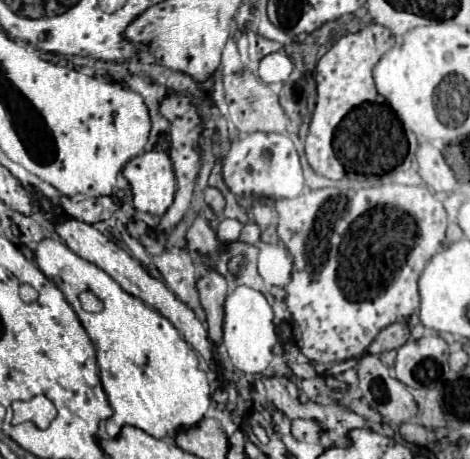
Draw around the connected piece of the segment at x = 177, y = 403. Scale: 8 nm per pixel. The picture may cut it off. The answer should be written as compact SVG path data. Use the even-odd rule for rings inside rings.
M43 238L35 248L35 264L45 278L63 292L95 344L99 378L113 412L103 422L111 438L115 438L125 424L137 426L155 438L175 436L181 426L193 426L205 416L211 404L207 374L199 370L197 354L165 316L143 300L127 294L107 272L77 256L59 240ZM85 290L103 302L101 312L81 310L79 294Z

